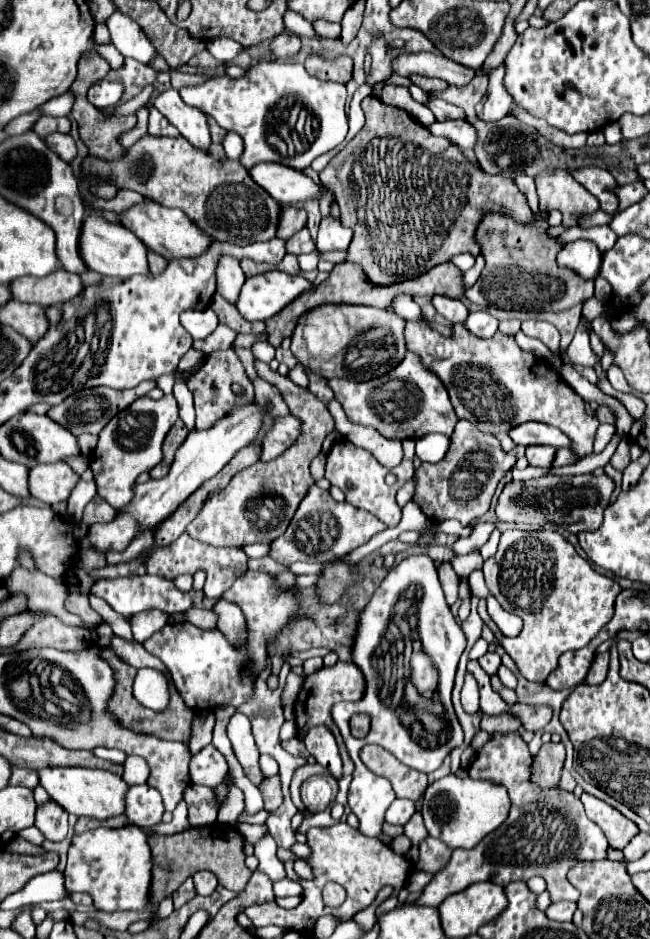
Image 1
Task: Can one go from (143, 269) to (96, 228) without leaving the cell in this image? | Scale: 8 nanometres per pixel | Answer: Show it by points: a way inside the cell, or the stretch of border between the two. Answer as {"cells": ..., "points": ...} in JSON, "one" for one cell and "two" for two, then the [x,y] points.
{"cells":"one","points":[[135,245]]}

